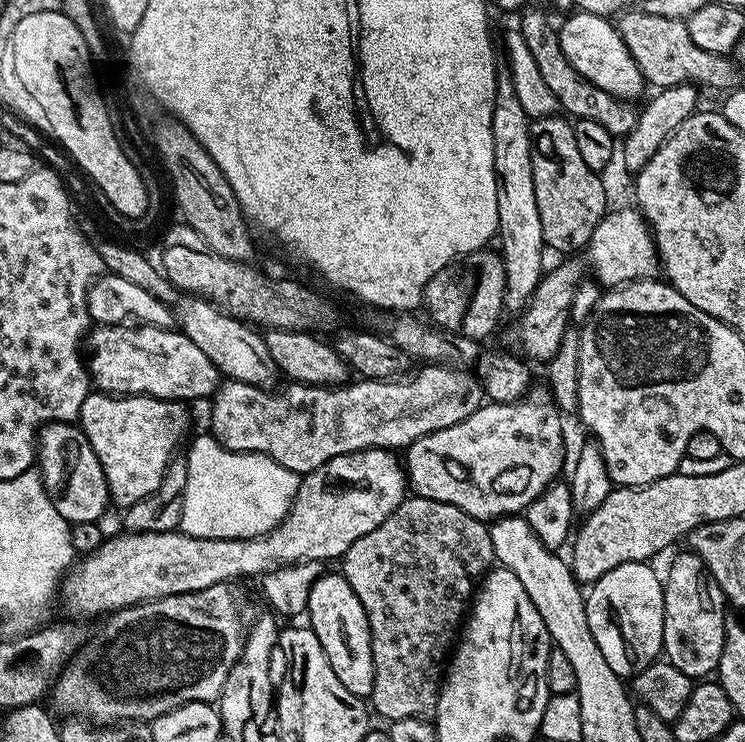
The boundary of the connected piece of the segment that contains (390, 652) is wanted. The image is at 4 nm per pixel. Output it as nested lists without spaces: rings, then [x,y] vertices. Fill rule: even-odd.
[[[412,494],[402,501],[400,506],[394,510],[394,514],[390,514],[390,518],[386,518],[382,522],[382,526],[370,530],[370,534],[358,538],[358,542],[354,542],[350,546],[350,550],[344,552],[342,563],[344,563],[342,575],[350,582],[350,586],[358,598],[358,602],[362,602],[362,606],[366,610],[368,625],[372,631],[374,686],[372,687],[370,704],[373,704],[371,704],[371,707],[374,709],[374,712],[374,707],[376,707],[377,714],[385,716],[385,721],[388,722],[401,720],[402,718],[410,718],[411,716],[424,718],[429,714],[435,713],[436,697],[440,694],[440,685],[442,683],[442,665],[445,663],[446,657],[449,655],[450,649],[457,639],[458,629],[465,619],[466,609],[469,607],[470,601],[474,596],[474,584],[472,588],[472,580],[477,579],[476,581],[479,581],[494,564],[494,557],[492,554],[492,533],[489,525],[483,520],[479,520],[470,514],[466,514],[466,510],[462,510],[458,506],[450,506],[446,502],[438,502],[437,500],[422,498],[421,496]]]

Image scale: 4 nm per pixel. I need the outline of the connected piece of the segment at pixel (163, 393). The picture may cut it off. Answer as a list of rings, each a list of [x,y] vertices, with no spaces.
[[[132,322],[93,327],[86,337],[86,367],[91,383],[110,396],[207,401],[222,383],[214,362],[175,327],[155,328]]]

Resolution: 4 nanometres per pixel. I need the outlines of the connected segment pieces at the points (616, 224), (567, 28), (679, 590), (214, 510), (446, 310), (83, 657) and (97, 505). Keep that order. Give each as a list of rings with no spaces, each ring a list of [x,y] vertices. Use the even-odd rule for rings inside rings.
[[[635,207],[615,208],[604,213],[588,243],[586,255],[592,267],[591,275],[604,286],[619,286],[655,277],[658,272],[656,241],[643,212]]]
[[[573,11],[564,25],[559,25],[560,45],[562,54],[594,86],[606,90],[612,96],[621,98],[636,98],[645,95],[646,81],[642,70],[638,68],[638,62],[626,48],[626,42],[622,42],[620,29],[609,17],[590,14],[589,12]],[[644,92],[644,93],[643,93]]]
[[[684,550],[681,556],[672,560],[668,568],[668,577],[662,580],[664,586],[664,646],[663,655],[668,663],[678,666],[682,674],[693,678],[708,678],[717,671],[722,658],[722,646],[724,645],[724,622],[726,619],[726,601],[718,582],[709,574],[708,567],[691,550]]]
[[[205,434],[200,444],[186,452],[188,473],[182,502],[182,518],[179,531],[194,538],[211,540],[249,540],[255,536],[267,536],[279,528],[284,515],[290,510],[292,499],[300,485],[300,476],[270,457],[257,452],[235,452],[216,441],[215,436]]]
[[[488,248],[472,252],[458,261],[443,268],[424,287],[423,303],[428,308],[431,321],[440,329],[453,334],[483,341],[498,324],[500,314],[504,312],[505,268],[504,262],[497,251]]]
[[[227,583],[223,584],[215,584],[214,586],[210,586],[206,590],[198,590],[197,592],[191,592],[190,594],[174,594],[173,596],[163,596],[160,600],[146,600],[143,604],[134,604],[131,608],[122,608],[118,612],[113,612],[111,615],[107,617],[108,620],[104,625],[101,626],[100,629],[97,630],[96,633],[89,635],[87,639],[84,641],[83,647],[80,648],[78,655],[73,659],[70,663],[66,664],[63,672],[60,676],[57,677],[56,683],[54,685],[54,696],[56,692],[56,704],[61,708],[64,712],[73,712],[73,717],[76,718],[84,718],[80,716],[89,716],[91,723],[96,726],[115,726],[117,724],[123,724],[125,722],[151,722],[156,720],[162,714],[166,714],[170,710],[174,710],[178,706],[182,706],[186,702],[202,702],[203,704],[207,704],[209,702],[216,702],[220,699],[220,691],[222,690],[222,686],[226,682],[226,678],[230,674],[230,670],[234,666],[234,662],[240,659],[240,650],[244,642],[245,632],[246,632],[246,624],[243,624],[240,621],[240,604],[236,601],[236,592],[235,587],[229,586]]]
[[[75,423],[45,424],[38,433],[38,471],[40,481],[44,483],[54,510],[62,514],[69,525],[78,522],[97,522],[107,508],[110,508],[110,497],[106,486],[106,476],[94,446],[80,431]]]

